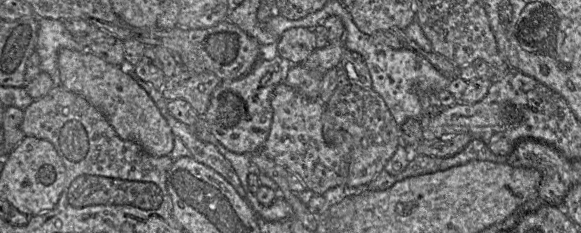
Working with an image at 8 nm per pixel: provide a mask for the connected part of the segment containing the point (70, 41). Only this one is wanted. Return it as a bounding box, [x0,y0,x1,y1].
[35,18,90,87]

